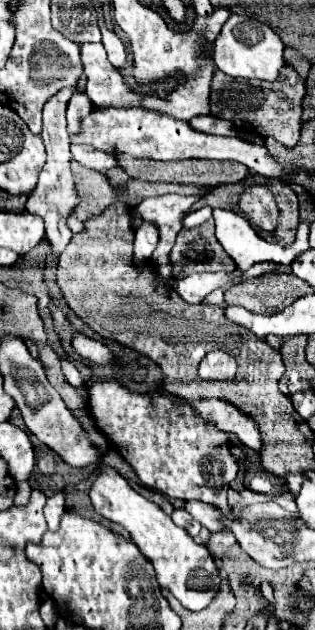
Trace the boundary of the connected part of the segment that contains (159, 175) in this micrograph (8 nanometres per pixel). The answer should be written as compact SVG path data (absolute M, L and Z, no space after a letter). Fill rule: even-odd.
M117 160L119 166L137 180L151 182L171 182L171 184L195 184L215 188L227 182L241 182L247 174L247 168L239 162L217 162L217 160L177 160L177 162L157 162L157 160Z

